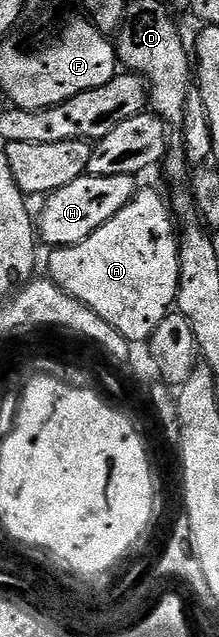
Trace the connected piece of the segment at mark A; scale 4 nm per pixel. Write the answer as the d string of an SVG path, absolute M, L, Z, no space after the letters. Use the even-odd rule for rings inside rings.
M139 190L134 199L116 217L109 219L100 229L90 234L89 239L80 241L71 247L56 247L49 252L49 278L64 293L76 297L92 313L100 313L112 329L116 329L123 337L134 345L142 345L151 339L166 316L171 314L178 298L178 282L180 281L180 257L178 256L178 232L176 220L171 207L158 191Z

